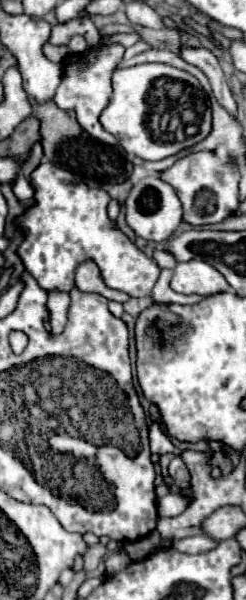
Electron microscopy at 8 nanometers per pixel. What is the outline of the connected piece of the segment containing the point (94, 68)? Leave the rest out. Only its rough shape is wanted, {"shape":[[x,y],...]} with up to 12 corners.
{"shape":[[119,43],[99,45],[93,61],[63,59],[53,97],[73,109],[95,139],[117,143],[99,121],[111,99],[111,75],[123,59]]}

